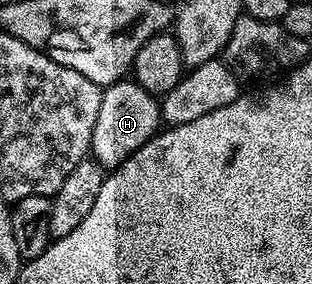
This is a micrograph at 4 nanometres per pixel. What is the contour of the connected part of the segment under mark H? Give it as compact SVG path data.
M118 80L113 86L103 87L98 108L98 120L94 124L92 133L91 157L105 168L115 168L127 160L134 152L142 148L152 137L158 133L162 126L162 106L157 95L142 88L135 80Z

